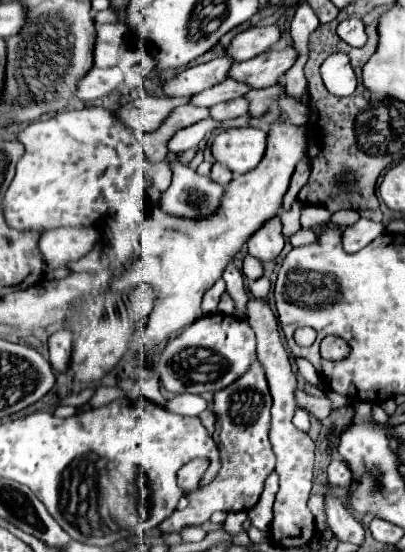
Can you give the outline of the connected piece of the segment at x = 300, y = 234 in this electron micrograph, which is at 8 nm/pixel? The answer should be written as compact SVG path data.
M300 229L300 231L296 231L296 233L290 237L290 243L292 243L294 247L306 245L306 243L310 243L310 241L316 241L316 235L314 235L312 231L308 231L308 229Z

